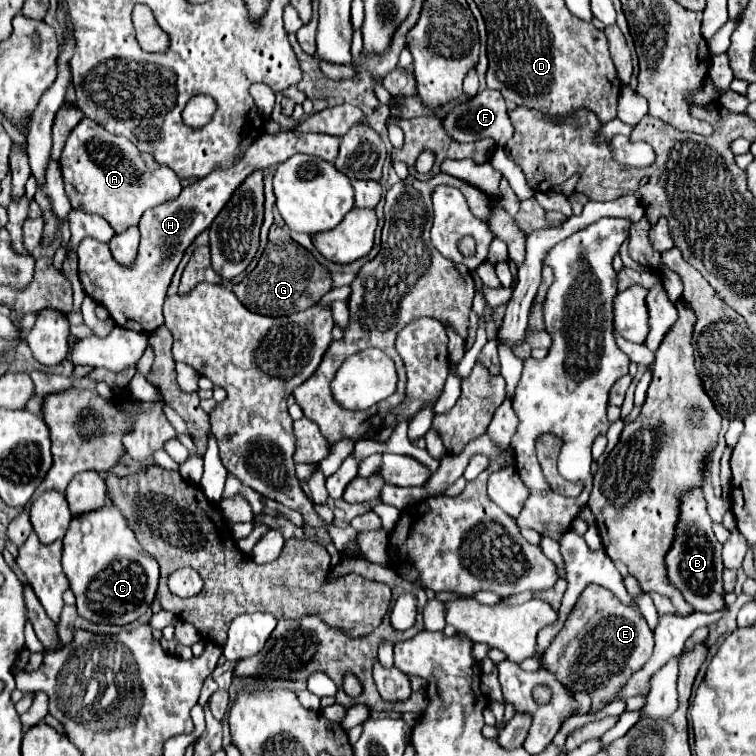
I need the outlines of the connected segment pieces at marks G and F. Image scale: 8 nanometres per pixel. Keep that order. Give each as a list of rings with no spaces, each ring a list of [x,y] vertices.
[[[276,224],[270,228],[268,244],[262,252],[258,266],[232,288],[236,298],[250,310],[262,316],[288,316],[314,306],[326,292],[332,290],[332,276],[316,258],[298,242],[294,242],[288,232]]]
[[[496,90],[478,92],[468,102],[462,102],[462,104],[454,106],[442,118],[442,126],[444,126],[446,134],[456,142],[474,142],[474,140],[482,140],[482,138],[494,138],[498,146],[504,146],[514,136],[514,126],[512,126],[512,122],[508,118],[504,98]]]

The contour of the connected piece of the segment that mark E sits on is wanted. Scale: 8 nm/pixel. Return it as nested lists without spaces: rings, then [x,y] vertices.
[[[590,584],[568,614],[564,628],[544,652],[556,656],[552,660],[548,658],[544,668],[552,670],[558,680],[574,688],[574,692],[588,690],[592,696],[590,712],[598,712],[604,706],[604,700],[612,700],[618,694],[618,688],[622,688],[622,684],[646,664],[652,648],[654,636],[644,616],[638,610],[624,606],[610,590]]]

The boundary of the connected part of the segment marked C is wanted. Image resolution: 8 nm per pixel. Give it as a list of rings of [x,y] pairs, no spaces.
[[[114,504],[76,516],[64,536],[62,568],[76,596],[82,618],[102,624],[124,626],[138,620],[152,604],[158,588],[160,568],[136,540],[128,520]]]

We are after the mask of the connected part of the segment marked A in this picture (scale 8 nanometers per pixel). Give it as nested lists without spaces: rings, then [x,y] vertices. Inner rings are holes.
[[[82,118],[70,132],[60,168],[62,176],[66,170],[64,186],[72,206],[102,216],[116,232],[138,226],[148,208],[176,198],[182,190],[180,180],[174,176],[174,172],[170,172],[170,168],[162,168],[152,156],[138,152],[130,140],[106,132],[90,118]]]

